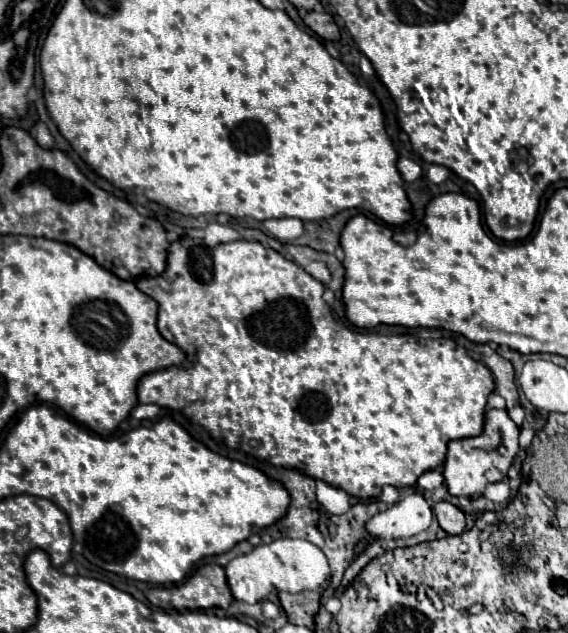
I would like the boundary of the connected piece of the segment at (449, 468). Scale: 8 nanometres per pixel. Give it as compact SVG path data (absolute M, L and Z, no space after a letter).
M489 409L485 413L485 427L479 437L449 441L443 477L447 489L455 497L475 497L485 491L489 483L499 483L507 477L513 457L519 451L519 427L513 423L505 409Z

